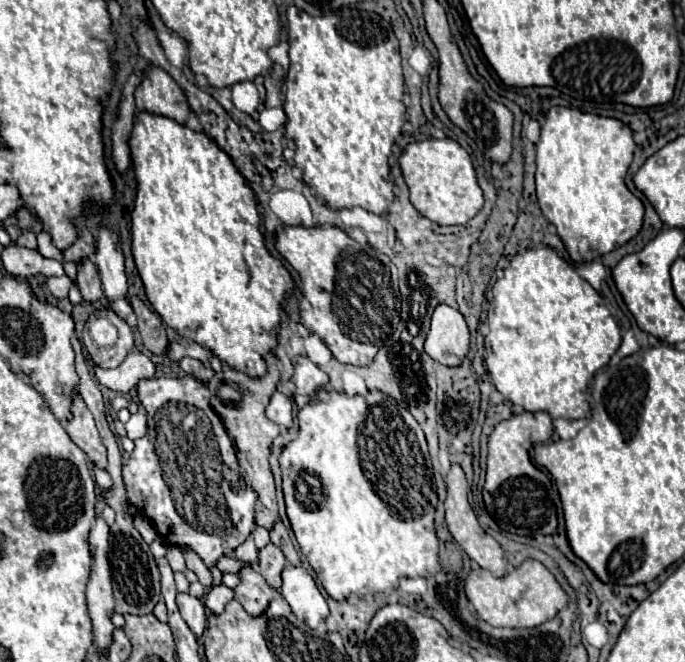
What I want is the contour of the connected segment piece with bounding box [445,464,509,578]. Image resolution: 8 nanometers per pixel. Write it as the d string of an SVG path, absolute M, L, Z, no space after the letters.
M453 464L451 472L447 476L447 500L445 500L445 520L447 520L449 532L453 534L453 538L459 542L459 546L467 552L467 556L471 560L475 560L483 570L489 570L493 576L501 578L501 576L507 574L507 568L509 568L509 564L505 560L505 554L503 554L503 548L493 536L489 536L481 528L479 520L475 518L475 514L469 506L467 496L469 496L469 486L467 486L467 480L465 480L465 472L459 464Z

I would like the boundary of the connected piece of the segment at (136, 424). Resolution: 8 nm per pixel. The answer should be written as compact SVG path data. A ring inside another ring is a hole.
M137 412L137 414L131 414L129 422L125 424L127 428L127 436L131 440L137 440L137 438L143 438L147 434L147 418L143 412Z

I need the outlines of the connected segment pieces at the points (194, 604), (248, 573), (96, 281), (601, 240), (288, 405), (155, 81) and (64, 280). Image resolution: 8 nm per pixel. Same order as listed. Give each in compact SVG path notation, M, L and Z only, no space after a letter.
M177 594L177 606L181 610L181 616L183 620L187 622L187 626L191 628L191 632L199 638L203 636L205 632L205 622L207 622L207 616L205 616L205 606L199 598L191 596L191 594Z
M243 568L239 572L241 584L235 588L235 600L251 614L261 616L269 602L275 598L275 590L265 582L265 578L255 568Z
M85 260L79 268L77 268L77 286L81 290L81 296L85 302L93 304L99 298L103 298L103 288L101 288L101 278L99 272L95 268L95 264L91 264L89 260Z
M555 106L547 114L547 122L541 128L541 140L537 142L537 198L545 218L557 226L557 234L561 236L573 262L585 262L589 258L603 256L627 244L641 230L645 212L643 202L629 192L623 180L633 160L633 152L633 132L617 118L597 116L563 106Z
M275 392L267 406L267 418L281 426L291 428L293 426L293 400L281 392Z
M149 66L145 70L145 80L139 84L135 100L137 110L167 116L171 120L177 120L179 124L185 124L191 112L183 90L165 70L157 66Z
M61 276L61 278L49 278L49 280L47 280L47 290L49 290L49 294L51 294L51 296L55 296L57 300L67 298L69 286L71 286L69 276Z

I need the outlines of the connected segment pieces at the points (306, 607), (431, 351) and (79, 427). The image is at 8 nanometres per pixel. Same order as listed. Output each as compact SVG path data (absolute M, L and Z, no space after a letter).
M287 566L283 570L281 594L289 602L293 614L307 626L317 628L323 620L327 620L327 602L303 566Z
M439 304L431 318L425 352L443 366L459 366L469 352L469 330L459 310Z
M73 390L73 394L71 394L71 418L67 420L65 430L71 436L71 440L89 456L91 462L99 464L101 468L107 466L105 448L99 440L99 432L95 428L93 416L85 408L85 402L81 400L77 390Z

